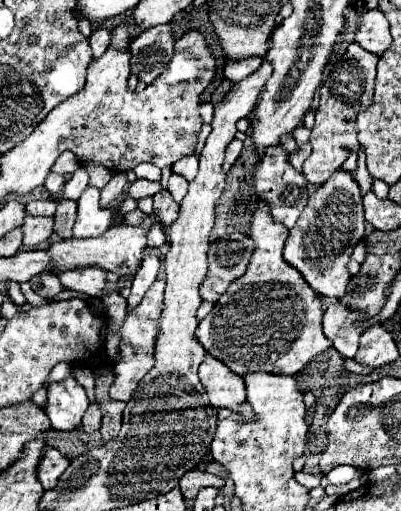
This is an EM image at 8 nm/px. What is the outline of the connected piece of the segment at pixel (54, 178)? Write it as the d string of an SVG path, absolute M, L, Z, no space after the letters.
M49 173L49 177L47 177L47 181L45 181L45 189L49 191L49 193L59 193L61 191L61 187L63 187L63 183L65 183L65 179L61 177L61 175L57 175L57 173Z

